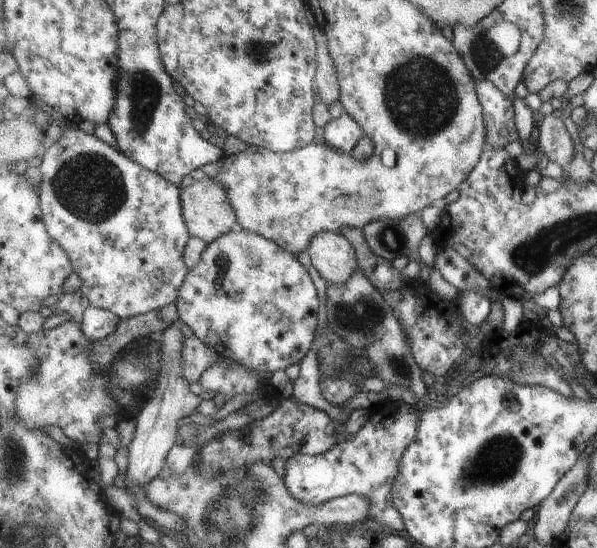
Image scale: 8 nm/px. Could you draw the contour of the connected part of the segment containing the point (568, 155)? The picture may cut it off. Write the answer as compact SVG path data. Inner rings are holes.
M558 114L541 117L538 144L550 161L567 167L574 154L571 126Z

